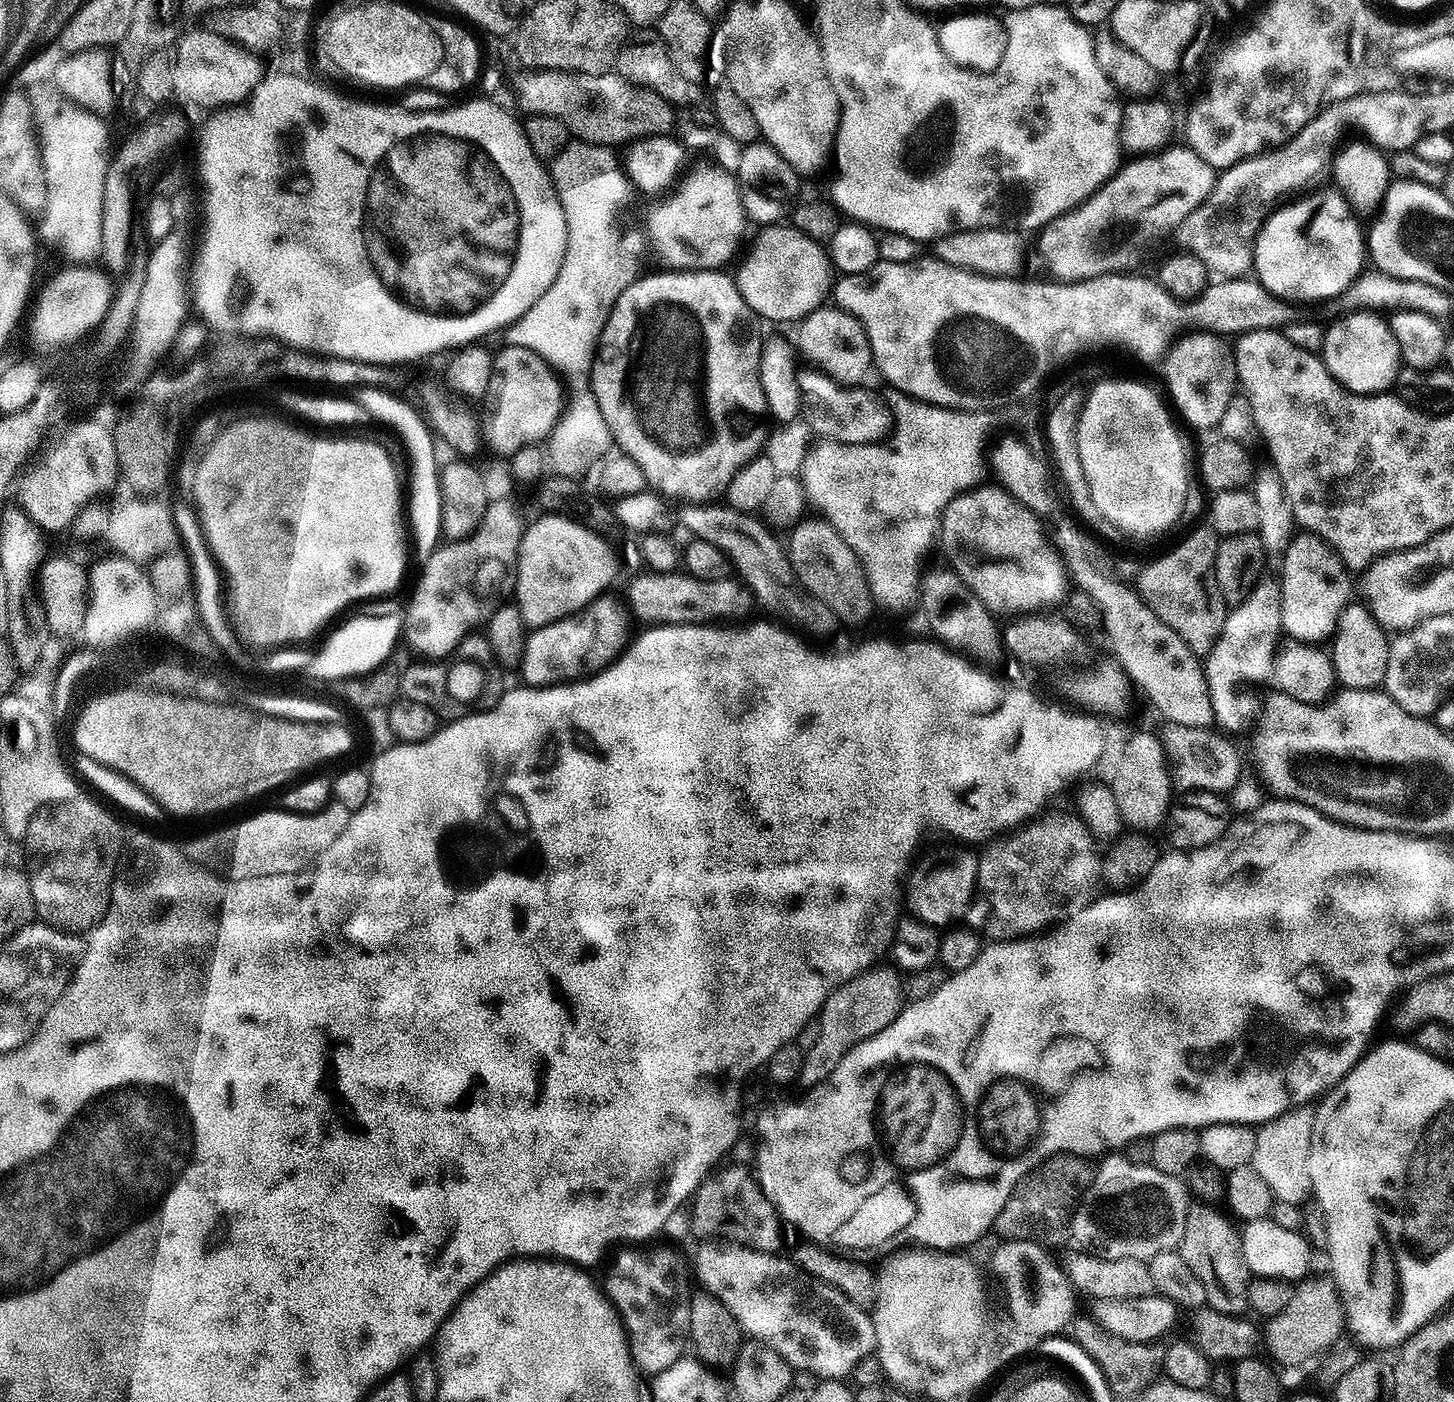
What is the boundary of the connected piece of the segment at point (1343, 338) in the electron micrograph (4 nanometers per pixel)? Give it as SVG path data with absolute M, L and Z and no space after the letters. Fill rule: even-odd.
M1352 310L1344 315L1348 316L1327 325L1322 349L1324 365L1349 392L1356 392L1359 396L1387 393L1395 385L1402 367L1398 342L1394 342L1387 319L1372 310Z

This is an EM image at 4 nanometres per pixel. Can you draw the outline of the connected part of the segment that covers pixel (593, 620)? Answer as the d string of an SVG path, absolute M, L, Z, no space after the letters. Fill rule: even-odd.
M608 598L591 600L581 612L527 633L524 656L518 665L525 685L551 688L553 684L566 684L595 676L628 647L630 635L625 611L620 610L614 601L604 599Z

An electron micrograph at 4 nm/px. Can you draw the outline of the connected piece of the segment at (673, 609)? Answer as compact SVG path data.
M641 571L628 584L627 611L637 616L644 626L661 624L706 624L722 622L726 616L736 616L740 612L740 592L742 588L735 579L699 580L685 574L675 572Z

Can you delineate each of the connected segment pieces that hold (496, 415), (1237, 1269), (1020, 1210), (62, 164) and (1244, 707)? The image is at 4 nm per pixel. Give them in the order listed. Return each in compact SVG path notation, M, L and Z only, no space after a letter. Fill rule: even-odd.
M508 344L501 352L497 351L492 358L492 377L486 397L487 447L489 444L504 458L510 458L522 446L547 441L566 408L566 388L564 396L563 387L556 369L534 354L534 350Z
M1208 1202L1189 1203L1186 1230L1178 1251L1186 1266L1198 1274L1198 1282L1206 1286L1207 1307L1213 1308L1215 1312L1238 1316L1249 1311L1247 1288L1250 1273L1242 1254L1241 1233L1235 1228L1237 1225L1223 1211L1220 1213L1214 1207Z
M1067 1154L1051 1156L1035 1172L1028 1173L1010 1194L1006 1206L1002 1206L996 1219L995 1235L1000 1235L1001 1241L1048 1242L1055 1232L1060 1232L1063 1228L1065 1231L1069 1227L1072 1214L1080 1202L1080 1197L1088 1191L1093 1175L1093 1165L1085 1157Z
M56 100L44 109L35 111L47 186L46 206L40 218L40 228L38 224L38 234L43 241L45 239L56 246L60 253L68 256L71 263L90 264L97 261L101 254L101 222L104 213L102 198L105 192L105 174L109 166L108 155L106 156L107 123L70 100Z
M1260 579L1252 587L1252 593L1225 615L1220 637L1203 661L1215 727L1228 734L1244 732L1251 724L1253 727L1252 715L1255 712L1257 715L1258 702L1256 706L1256 700L1248 693L1248 688L1255 684L1267 685L1271 681L1272 667L1282 643L1280 581L1268 579Z

